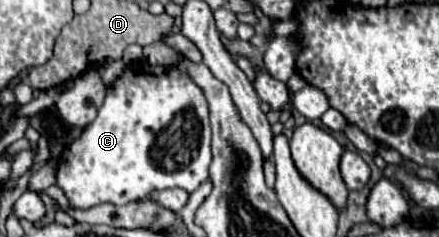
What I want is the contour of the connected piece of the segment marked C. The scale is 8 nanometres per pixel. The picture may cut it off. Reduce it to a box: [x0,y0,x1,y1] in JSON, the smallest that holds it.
[57,64,211,208]

